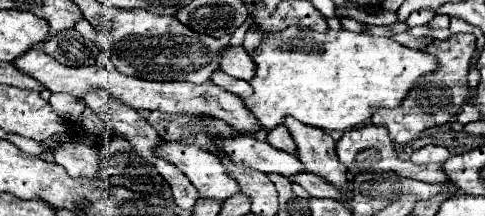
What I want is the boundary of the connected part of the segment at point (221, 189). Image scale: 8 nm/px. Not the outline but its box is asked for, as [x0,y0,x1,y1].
[154,141,240,199]

